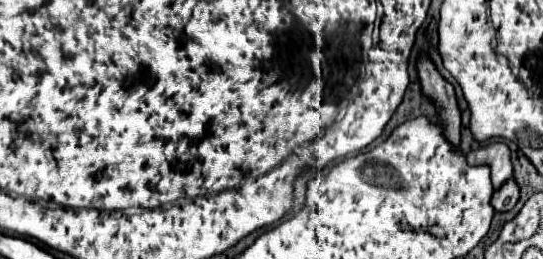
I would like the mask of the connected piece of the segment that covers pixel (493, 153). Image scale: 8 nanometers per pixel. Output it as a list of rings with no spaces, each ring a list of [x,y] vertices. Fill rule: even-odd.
[[[489,144],[485,148],[473,150],[467,154],[467,164],[469,166],[483,166],[487,164],[491,168],[491,182],[493,188],[501,188],[511,178],[511,158],[509,158],[509,148],[507,144]]]

